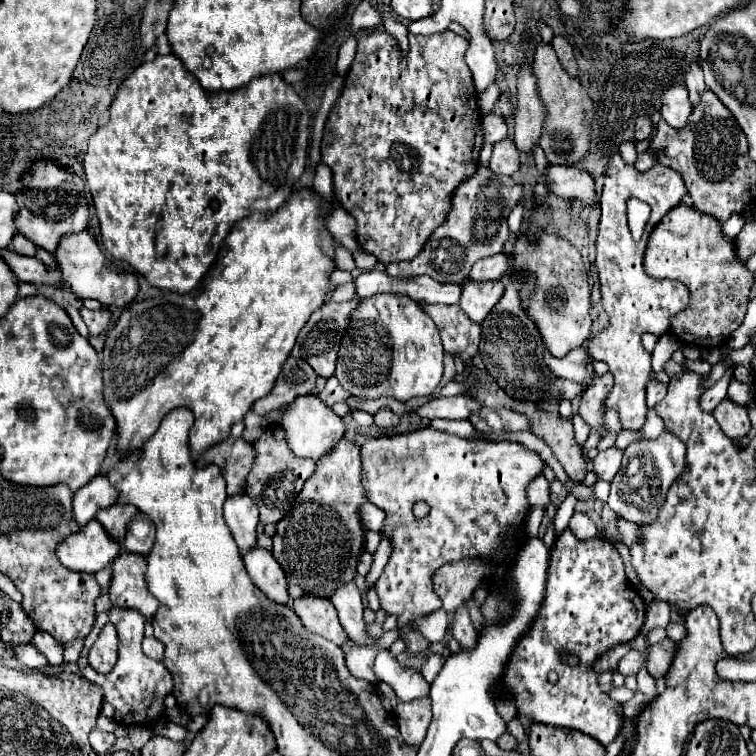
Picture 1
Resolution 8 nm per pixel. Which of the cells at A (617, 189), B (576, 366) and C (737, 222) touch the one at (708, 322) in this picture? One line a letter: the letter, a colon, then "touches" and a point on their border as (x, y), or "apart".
A: touches (663, 278)
B: apart
C: touches (725, 235)

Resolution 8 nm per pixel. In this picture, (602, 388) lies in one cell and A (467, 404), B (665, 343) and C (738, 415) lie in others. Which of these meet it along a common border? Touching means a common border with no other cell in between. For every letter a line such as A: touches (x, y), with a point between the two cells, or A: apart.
A: apart
B: apart
C: apart

